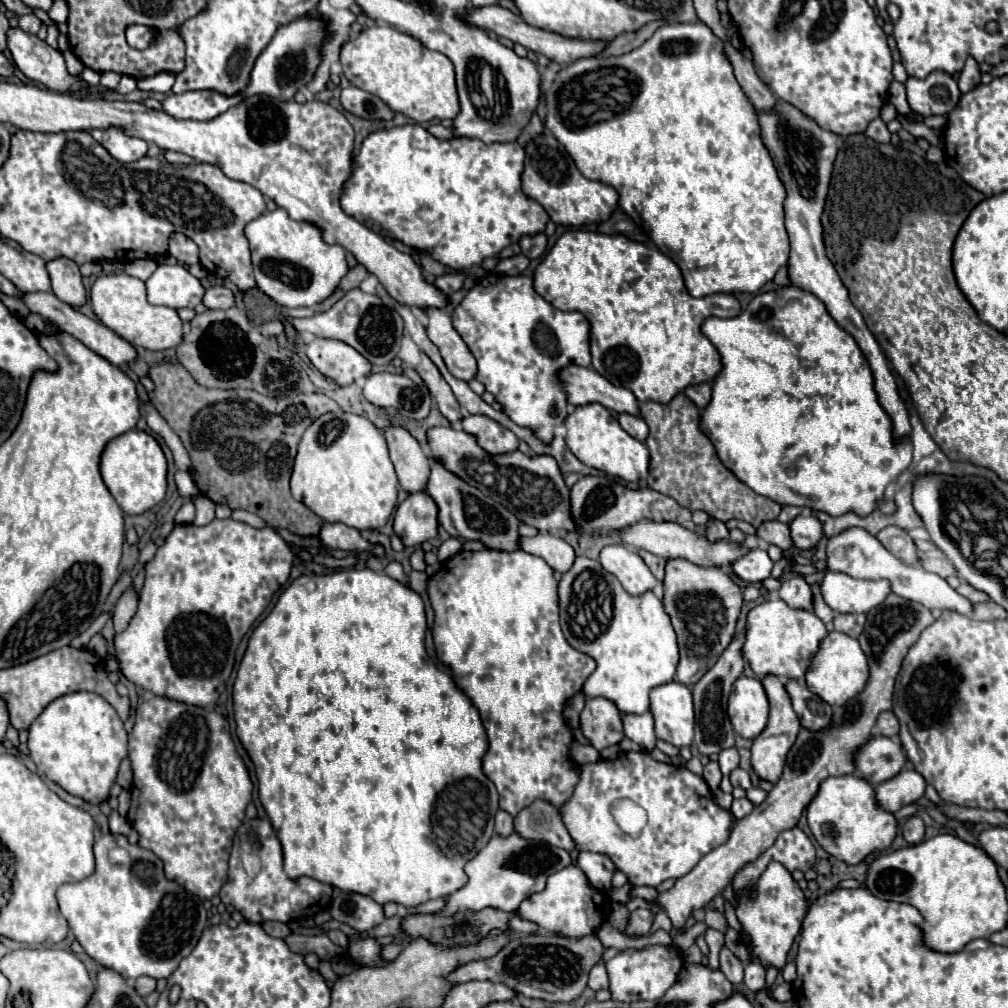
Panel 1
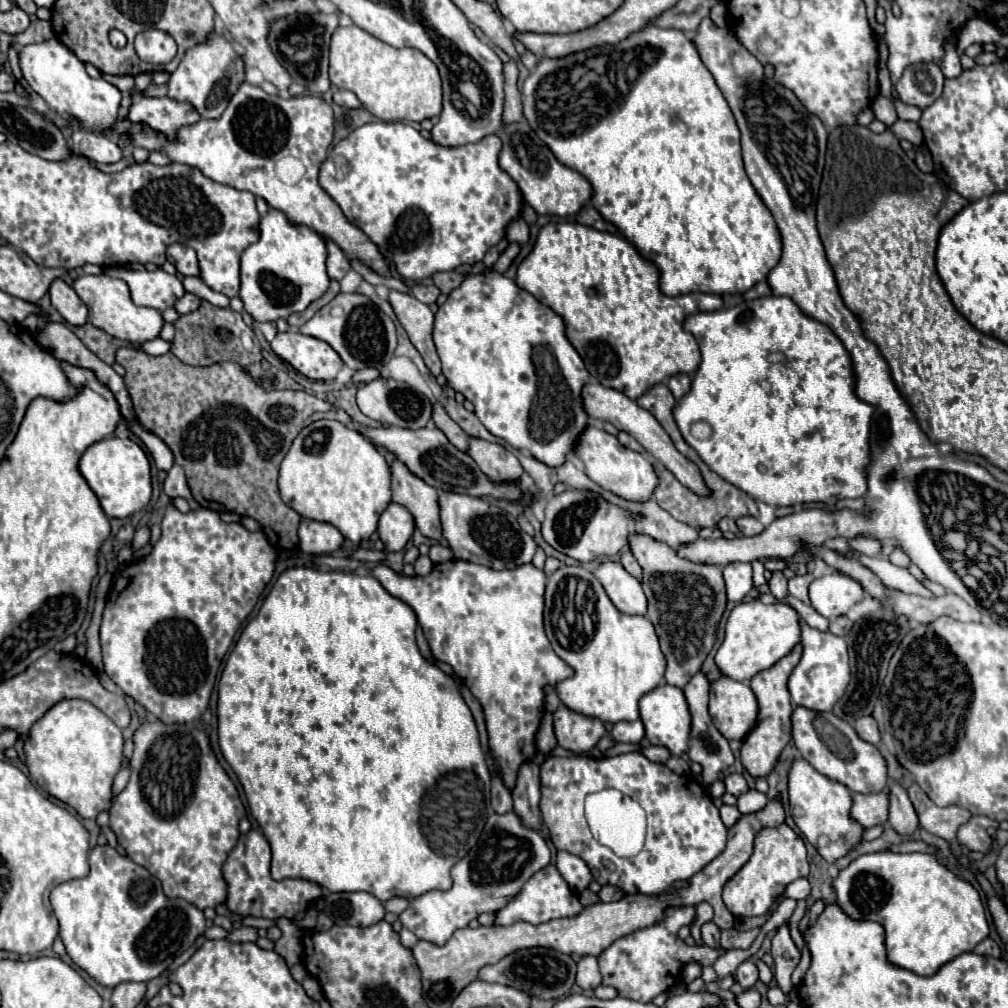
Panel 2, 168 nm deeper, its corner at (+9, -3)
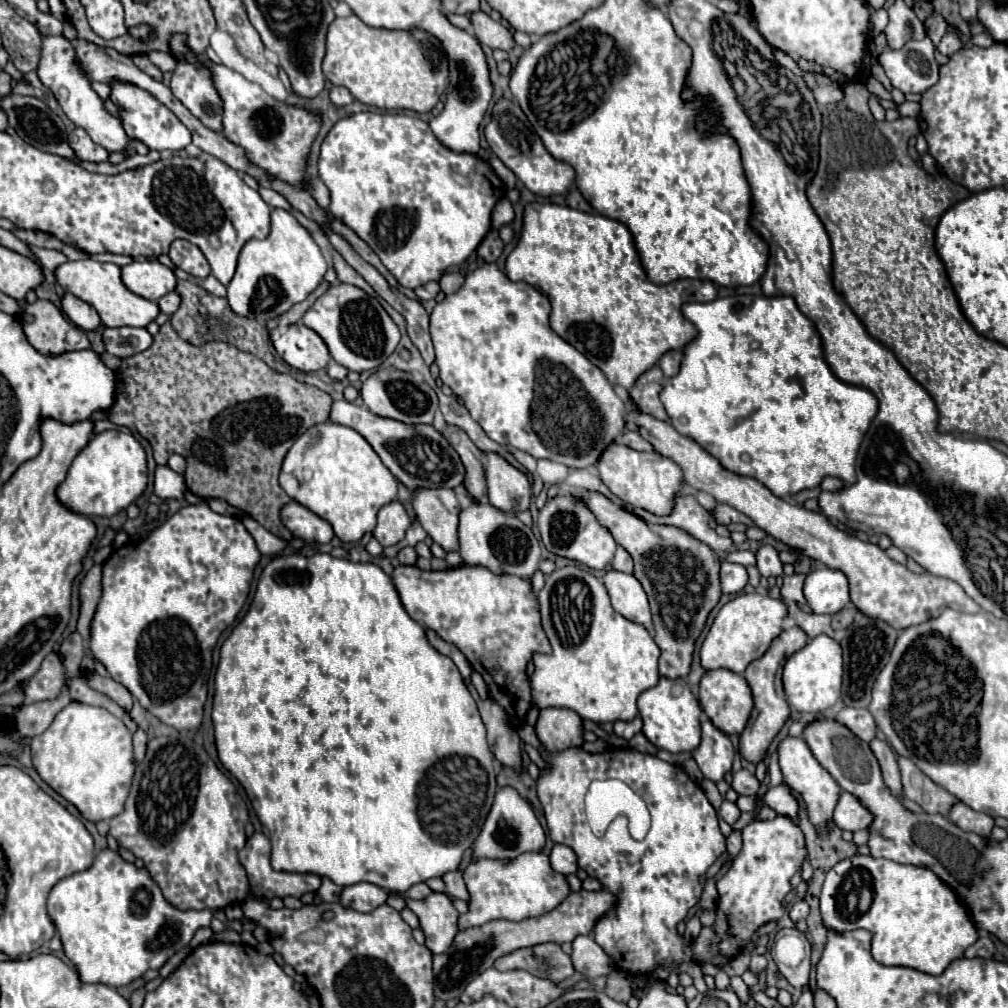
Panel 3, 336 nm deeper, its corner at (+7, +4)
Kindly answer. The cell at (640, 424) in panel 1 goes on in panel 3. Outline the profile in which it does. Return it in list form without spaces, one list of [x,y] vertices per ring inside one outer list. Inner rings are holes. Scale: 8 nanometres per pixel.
[[[623,432],[623,436],[619,438],[619,442],[625,444],[625,446],[629,446],[629,448],[633,448],[633,450],[647,450],[647,452],[653,450],[653,446],[645,438],[641,438],[639,432]]]

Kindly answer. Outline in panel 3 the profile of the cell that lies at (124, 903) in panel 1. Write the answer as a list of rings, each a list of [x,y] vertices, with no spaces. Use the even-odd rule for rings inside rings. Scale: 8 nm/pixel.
[[[109,848],[95,856],[95,862],[89,870],[59,880],[49,892],[47,908],[61,936],[67,958],[79,970],[81,982],[101,982],[107,986],[123,986],[141,978],[147,970],[159,970],[177,950],[191,942],[199,928],[209,926],[213,918],[211,910],[179,910],[167,902],[161,894],[161,888],[145,868],[125,862]]]

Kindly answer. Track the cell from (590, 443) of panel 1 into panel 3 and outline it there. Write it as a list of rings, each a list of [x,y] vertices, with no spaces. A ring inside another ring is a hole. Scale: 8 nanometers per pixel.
[[[619,442],[609,444],[609,448],[605,448],[605,452],[601,454],[601,460],[595,466],[599,470],[603,484],[617,498],[621,498],[625,504],[639,506],[657,516],[665,516],[671,512],[673,498],[681,490],[681,482],[683,482],[683,472],[673,460],[661,456],[655,450],[637,452],[633,448],[625,448],[625,444],[619,444]]]

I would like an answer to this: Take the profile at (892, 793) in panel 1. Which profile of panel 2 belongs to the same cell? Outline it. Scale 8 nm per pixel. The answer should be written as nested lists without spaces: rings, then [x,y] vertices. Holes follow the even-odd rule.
[[[881,791],[879,795],[853,793],[851,799],[851,819],[857,821],[863,829],[887,823],[887,791]]]

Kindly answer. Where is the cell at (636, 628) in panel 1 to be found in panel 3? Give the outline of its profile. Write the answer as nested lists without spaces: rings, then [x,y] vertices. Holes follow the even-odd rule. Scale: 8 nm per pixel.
[[[563,566],[545,576],[545,586],[537,598],[553,654],[533,656],[533,704],[537,708],[569,708],[597,724],[633,720],[637,696],[659,680],[657,660],[661,650],[649,630],[615,612],[603,582],[579,566]]]

